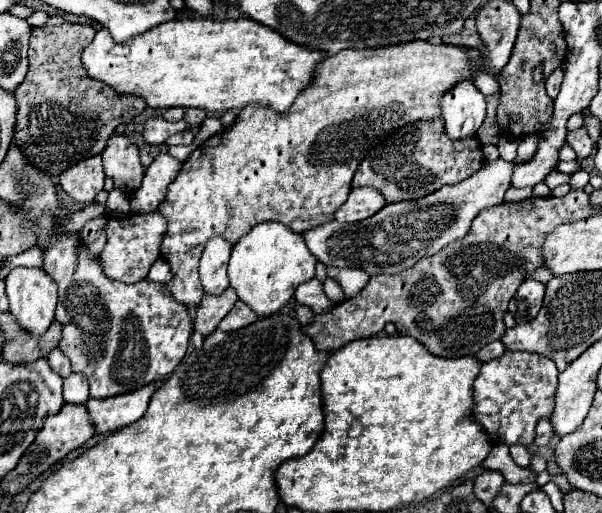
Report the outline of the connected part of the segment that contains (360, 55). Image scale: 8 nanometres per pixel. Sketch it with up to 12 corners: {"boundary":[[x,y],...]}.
{"boundary":[[415,40],[321,60],[289,112],[241,110],[157,208],[163,284],[205,242],[333,220],[369,148],[439,118],[465,52]]}

